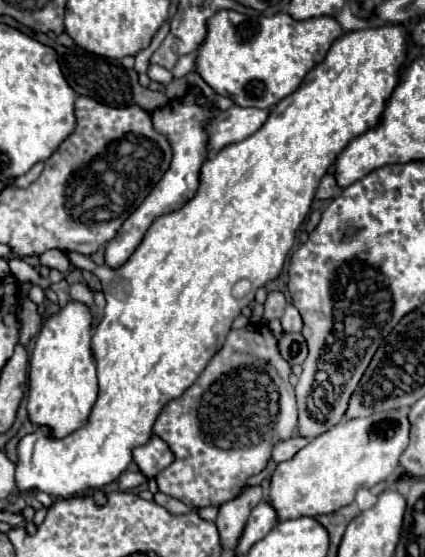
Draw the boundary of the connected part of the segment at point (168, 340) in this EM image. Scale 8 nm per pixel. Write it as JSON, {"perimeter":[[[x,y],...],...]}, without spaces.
{"perimeter":[[[384,25],[384,27],[376,27],[376,29],[362,29],[362,31],[352,31],[352,33],[342,35],[340,39],[334,41],[334,45],[330,47],[326,59],[322,63],[318,63],[304,77],[300,87],[292,95],[284,97],[278,105],[272,107],[270,117],[262,125],[262,129],[258,129],[254,135],[246,137],[244,141],[238,141],[238,143],[232,143],[232,145],[224,147],[218,155],[214,155],[212,159],[208,159],[204,163],[202,173],[200,173],[200,187],[198,187],[198,193],[194,195],[194,199],[190,199],[182,209],[158,217],[150,225],[150,229],[146,231],[142,243],[136,247],[136,251],[130,255],[130,259],[124,265],[112,269],[112,267],[106,267],[106,265],[98,266],[90,257],[82,254],[66,253],[70,263],[74,263],[76,268],[91,271],[98,275],[98,279],[102,283],[102,293],[106,297],[104,317],[98,321],[98,325],[94,329],[94,335],[92,335],[92,349],[94,349],[94,357],[96,357],[96,377],[98,377],[98,399],[96,399],[96,403],[94,403],[94,407],[92,407],[92,411],[88,415],[88,421],[80,429],[76,429],[76,433],[70,433],[70,435],[58,439],[58,437],[52,435],[50,427],[38,425],[32,433],[24,435],[18,441],[18,445],[16,445],[16,455],[18,455],[18,461],[16,461],[16,491],[18,493],[24,493],[24,495],[30,493],[32,495],[34,491],[42,491],[42,493],[52,495],[52,497],[74,497],[74,495],[78,495],[78,493],[82,493],[86,489],[92,489],[92,491],[94,489],[102,489],[102,487],[110,485],[112,481],[116,481],[126,471],[126,467],[132,461],[132,449],[136,449],[136,447],[140,447],[140,445],[150,441],[154,421],[158,419],[158,415],[164,409],[164,405],[168,401],[172,401],[172,399],[178,399],[196,381],[196,377],[204,371],[204,367],[208,365],[212,355],[222,349],[232,321],[242,313],[242,309],[246,305],[250,305],[250,301],[254,299],[256,289],[260,285],[266,285],[274,277],[278,277],[278,273],[282,271],[286,255],[288,255],[288,251],[294,245],[296,231],[298,231],[298,227],[302,225],[302,221],[306,219],[306,215],[310,211],[310,205],[312,205],[314,193],[318,189],[318,181],[322,179],[322,173],[326,173],[326,169],[330,169],[330,165],[336,161],[338,153],[354,137],[358,137],[358,135],[366,133],[368,129],[372,129],[374,125],[378,125],[380,115],[384,111],[384,103],[388,101],[390,93],[398,85],[398,69],[404,63],[406,47],[408,47],[408,31],[404,27],[400,27],[400,25]]]}

